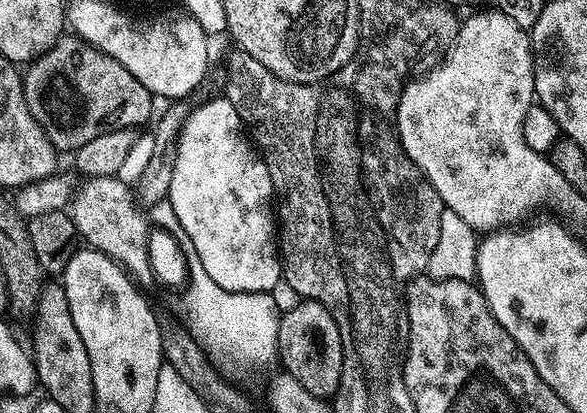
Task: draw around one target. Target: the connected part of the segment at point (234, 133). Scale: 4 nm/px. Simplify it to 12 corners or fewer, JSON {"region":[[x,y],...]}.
{"region":[[225,96],[188,115],[166,201],[213,284],[280,285],[269,168]]}

